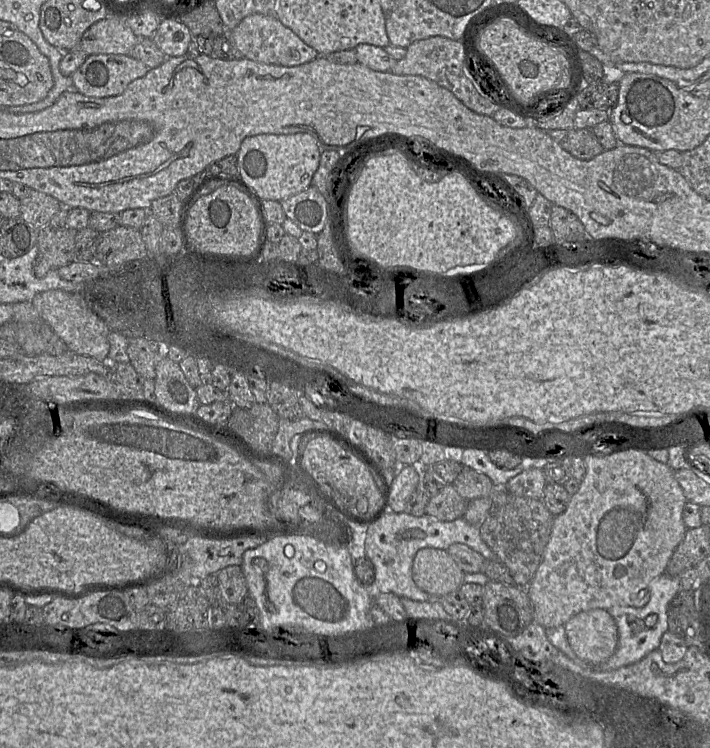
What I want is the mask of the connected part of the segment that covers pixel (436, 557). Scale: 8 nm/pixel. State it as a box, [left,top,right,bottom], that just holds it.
[413,548,464,597]

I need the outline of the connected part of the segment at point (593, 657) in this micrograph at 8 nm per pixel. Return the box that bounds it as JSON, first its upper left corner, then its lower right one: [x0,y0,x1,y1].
[564,609,617,663]

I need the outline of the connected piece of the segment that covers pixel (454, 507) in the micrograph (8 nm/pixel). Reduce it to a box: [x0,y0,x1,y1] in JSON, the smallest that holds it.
[425,484,468,521]

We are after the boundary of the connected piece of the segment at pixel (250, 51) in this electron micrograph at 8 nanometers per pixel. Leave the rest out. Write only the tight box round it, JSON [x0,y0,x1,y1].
[228,15,319,67]

